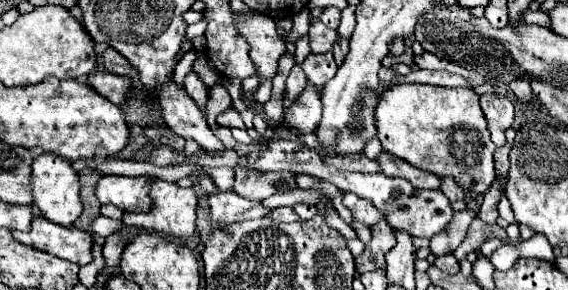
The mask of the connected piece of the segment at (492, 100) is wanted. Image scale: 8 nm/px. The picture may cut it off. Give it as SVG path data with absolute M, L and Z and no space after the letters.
M499 93L481 95L481 109L489 121L489 133L497 147L505 145L505 129L513 125L513 103Z

